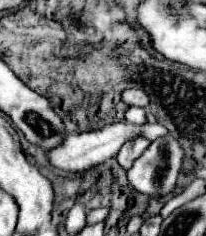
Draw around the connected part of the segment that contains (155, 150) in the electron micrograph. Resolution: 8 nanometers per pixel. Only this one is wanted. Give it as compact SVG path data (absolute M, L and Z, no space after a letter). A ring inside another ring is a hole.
M171 135L155 139L127 171L129 183L135 191L149 195L151 199L171 195L177 187L183 159L185 151L177 139Z

